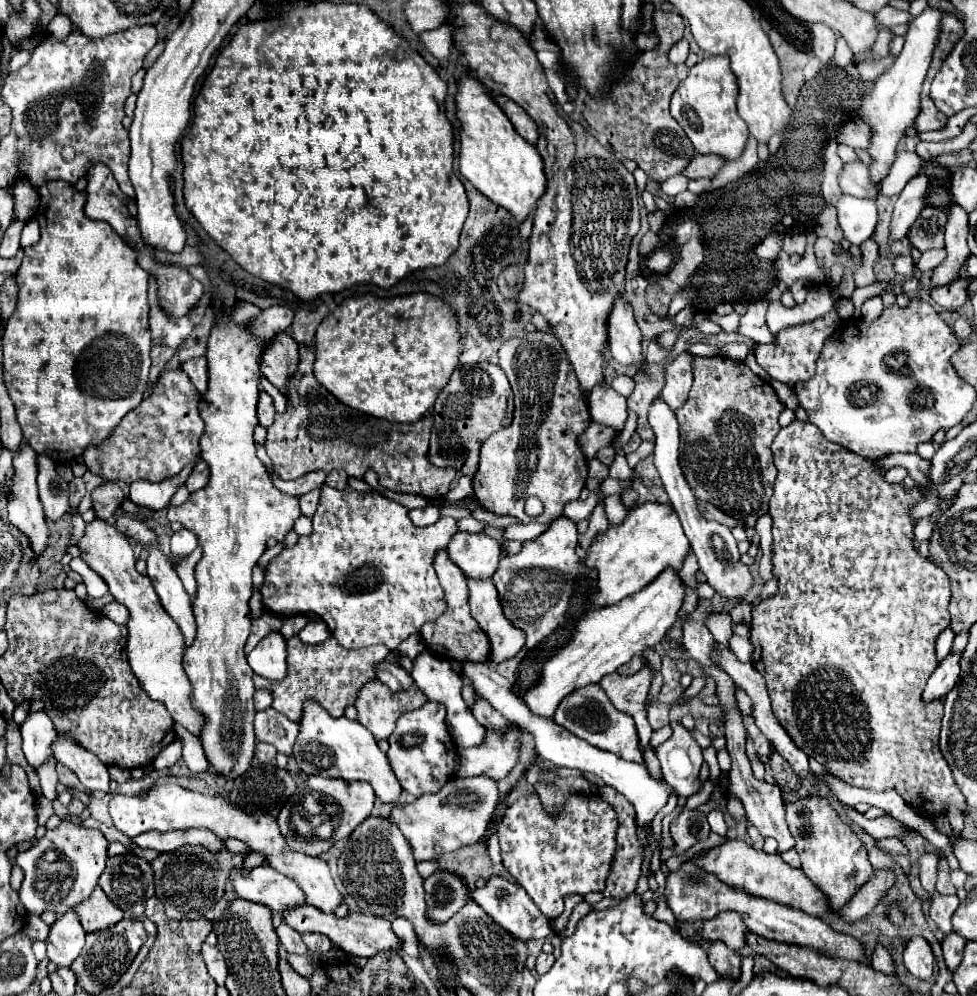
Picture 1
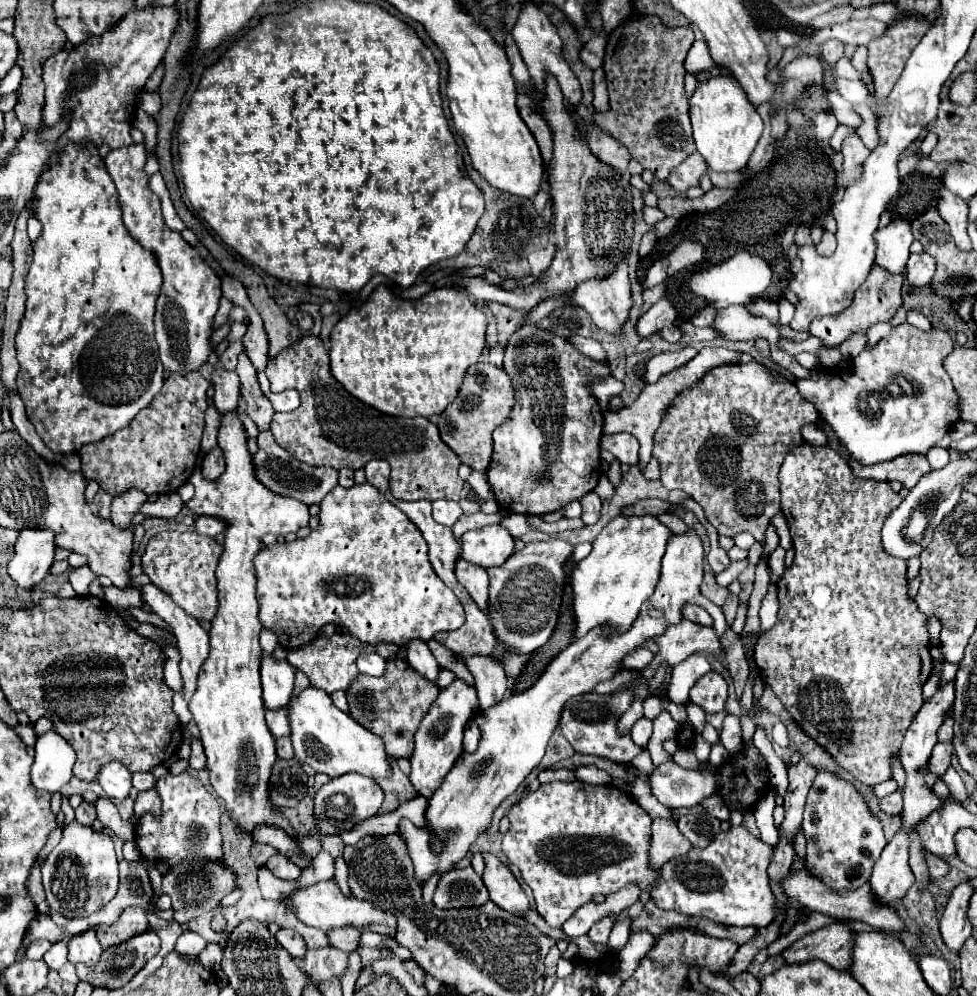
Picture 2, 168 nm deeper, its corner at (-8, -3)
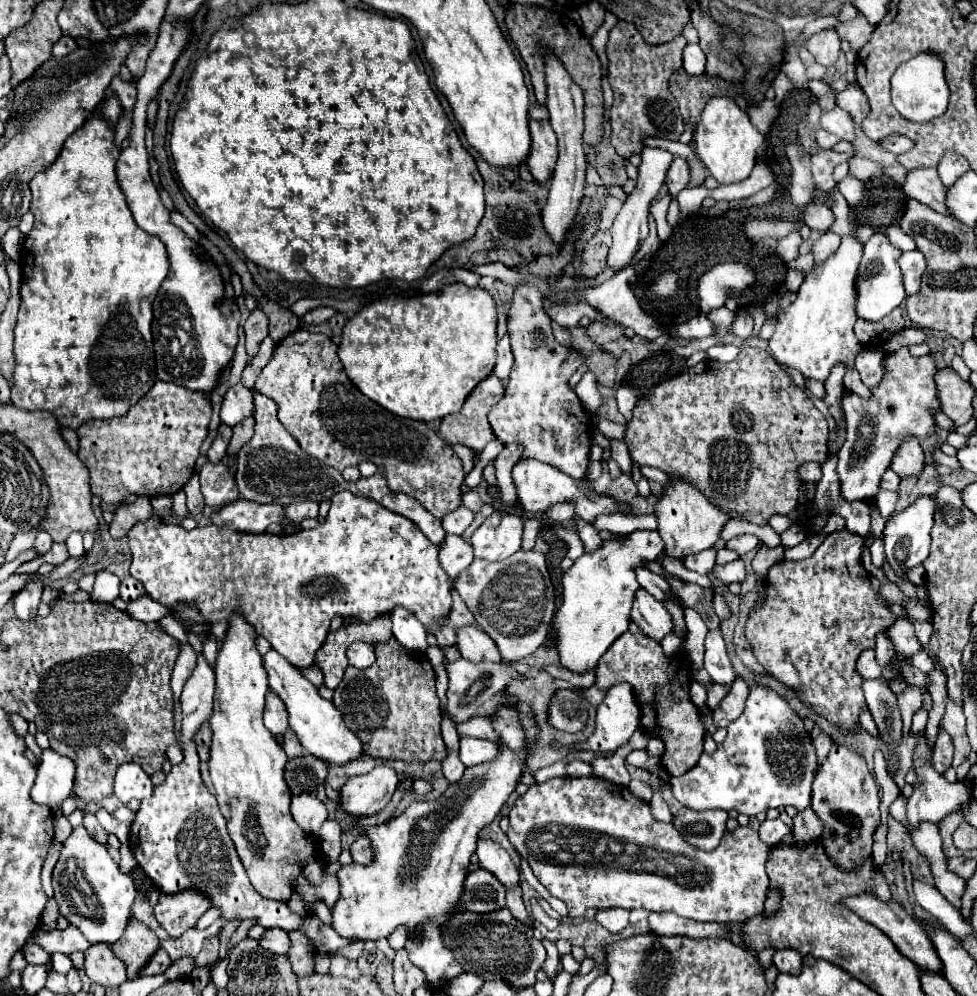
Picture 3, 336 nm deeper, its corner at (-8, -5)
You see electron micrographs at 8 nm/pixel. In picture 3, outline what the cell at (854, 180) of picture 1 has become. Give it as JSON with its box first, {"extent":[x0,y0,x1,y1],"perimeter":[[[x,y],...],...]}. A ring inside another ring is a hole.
{"extent":[820,107,856,141],"perimeter":[[[834,107],[832,111],[822,111],[820,125],[822,125],[822,129],[838,135],[844,141],[854,141],[854,137],[856,137],[852,117],[846,111],[842,111],[840,107]]]}

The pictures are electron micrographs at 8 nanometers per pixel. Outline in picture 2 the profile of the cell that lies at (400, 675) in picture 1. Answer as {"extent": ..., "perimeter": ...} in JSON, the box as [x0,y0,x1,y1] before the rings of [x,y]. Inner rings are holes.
{"extent":[358,653,386,677],"perimeter":[[[362,653],[362,657],[358,657],[360,673],[380,677],[380,675],[384,675],[384,669],[386,669],[386,659],[378,657],[378,653]]]}

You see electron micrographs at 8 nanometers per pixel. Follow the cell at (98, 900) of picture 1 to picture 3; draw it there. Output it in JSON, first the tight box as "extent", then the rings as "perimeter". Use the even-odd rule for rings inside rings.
{"extent":[110,917,158,979],"perimeter":[[[130,917],[122,939],[112,943],[110,949],[126,965],[128,979],[136,979],[142,963],[146,963],[146,959],[158,949],[158,937],[142,921]]]}

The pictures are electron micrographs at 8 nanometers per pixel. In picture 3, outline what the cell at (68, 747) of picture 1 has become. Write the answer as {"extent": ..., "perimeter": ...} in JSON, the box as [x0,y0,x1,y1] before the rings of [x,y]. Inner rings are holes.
{"extent":[114,763,152,803],"perimeter":[[[122,763],[114,773],[114,795],[128,803],[130,799],[146,799],[152,795],[150,777],[136,763]]]}

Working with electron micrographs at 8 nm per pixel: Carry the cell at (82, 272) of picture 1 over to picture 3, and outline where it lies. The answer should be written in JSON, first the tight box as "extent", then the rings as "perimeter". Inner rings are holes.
{"extent":[12,115,168,429],"perimeter":[[[92,115],[70,139],[66,139],[58,159],[54,161],[54,167],[48,167],[42,171],[42,175],[34,175],[30,181],[30,191],[32,191],[32,203],[30,203],[30,213],[34,213],[34,227],[30,235],[24,241],[22,247],[22,303],[20,303],[20,313],[18,313],[18,323],[14,329],[14,351],[16,351],[16,369],[14,369],[14,389],[12,389],[12,403],[18,409],[24,411],[48,411],[56,417],[60,429],[78,429],[84,421],[90,419],[110,419],[110,417],[124,417],[132,405],[136,405],[158,381],[156,375],[156,359],[154,359],[154,343],[152,343],[152,301],[156,297],[156,291],[160,283],[168,275],[168,255],[164,249],[164,243],[142,231],[134,219],[132,213],[126,205],[124,193],[120,191],[120,185],[116,181],[114,165],[118,159],[120,151],[114,147],[114,133],[102,119]]]}

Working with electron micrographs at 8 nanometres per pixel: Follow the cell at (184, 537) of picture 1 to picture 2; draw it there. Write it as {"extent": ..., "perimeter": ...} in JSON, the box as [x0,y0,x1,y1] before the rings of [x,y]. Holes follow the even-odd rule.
{"extent":[194,517,226,537],"perimeter":[[[198,517],[194,527],[200,535],[216,537],[218,533],[222,533],[226,529],[226,521],[218,521],[218,517]]]}

